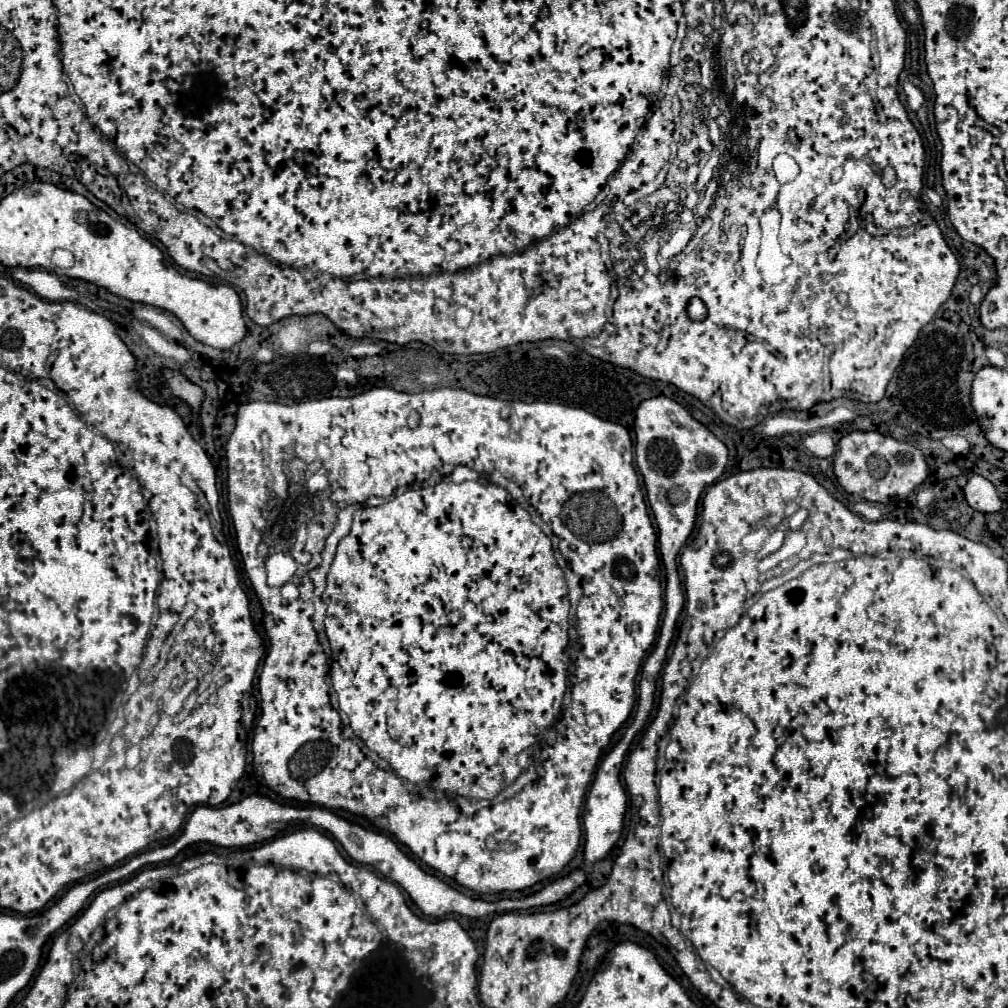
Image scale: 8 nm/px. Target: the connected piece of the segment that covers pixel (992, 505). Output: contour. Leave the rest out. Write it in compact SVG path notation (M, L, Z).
M972 475L964 487L964 497L974 511L996 513L1002 507L996 487L982 475Z

